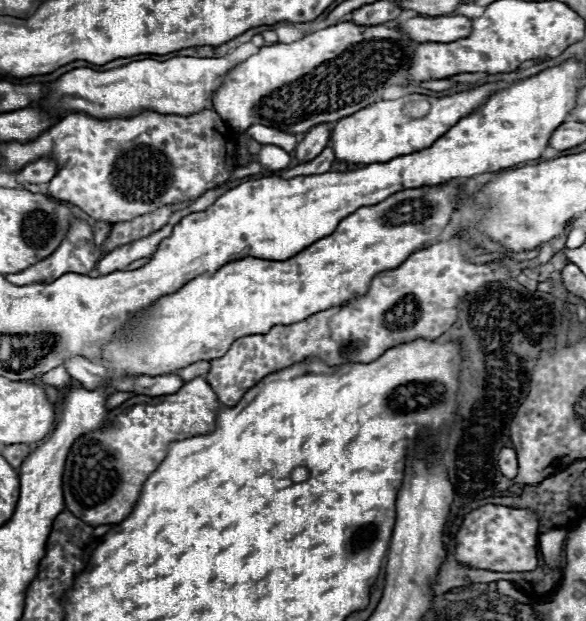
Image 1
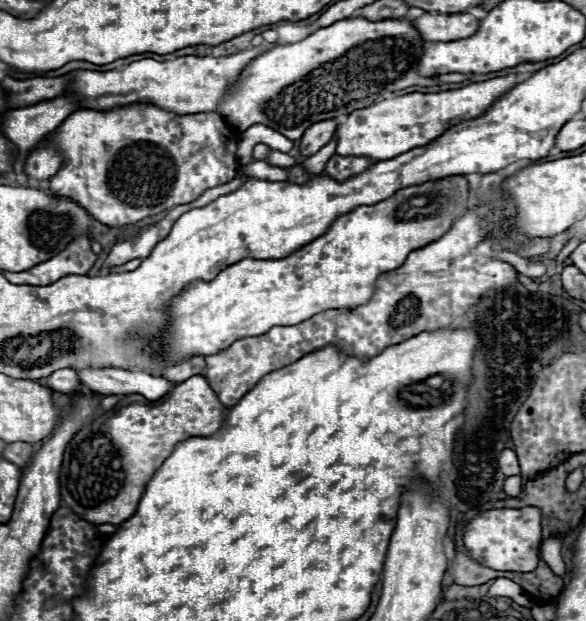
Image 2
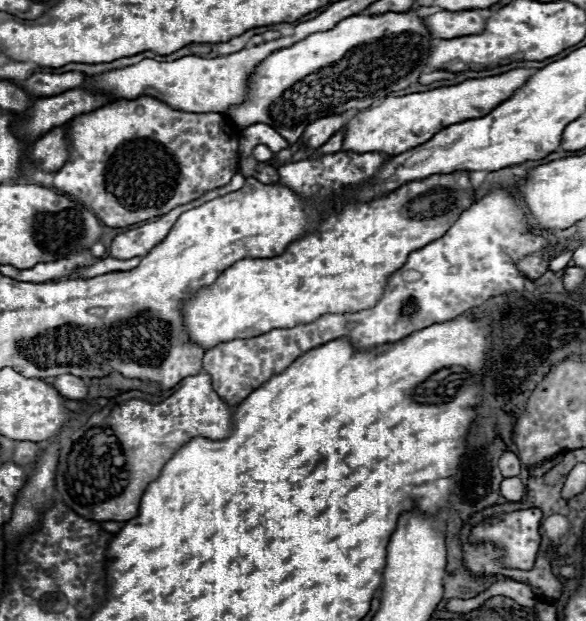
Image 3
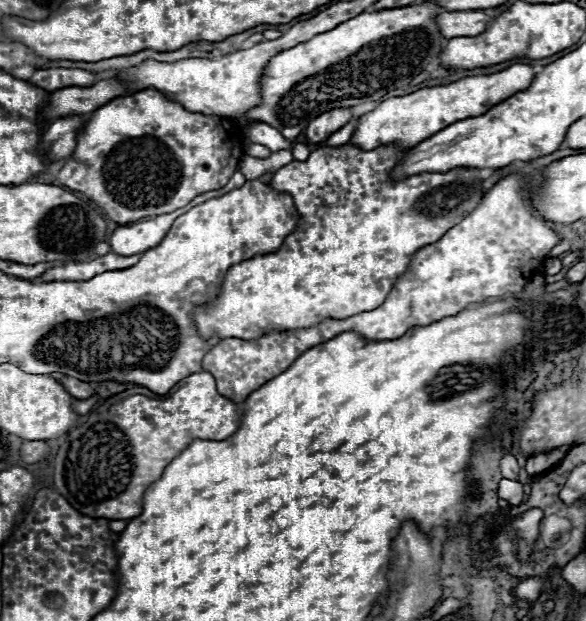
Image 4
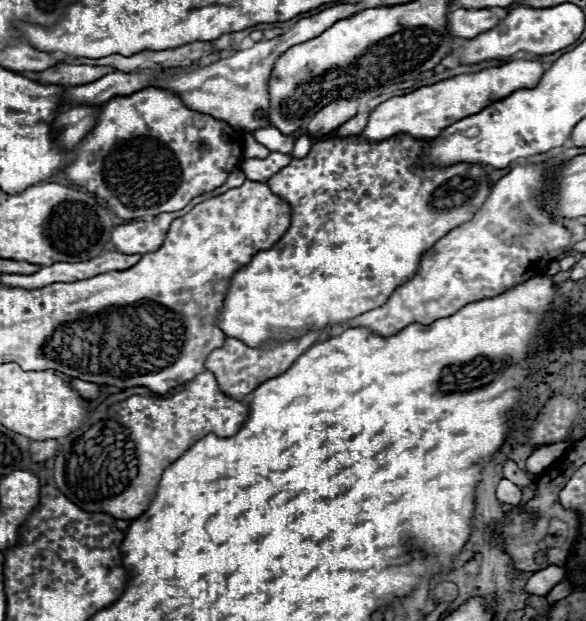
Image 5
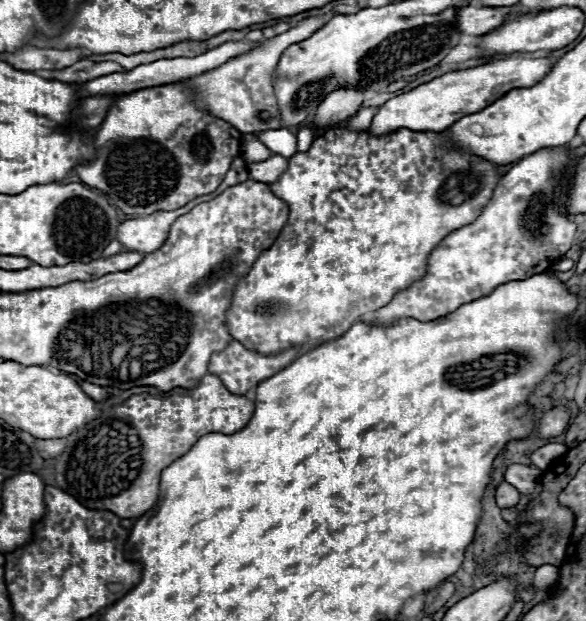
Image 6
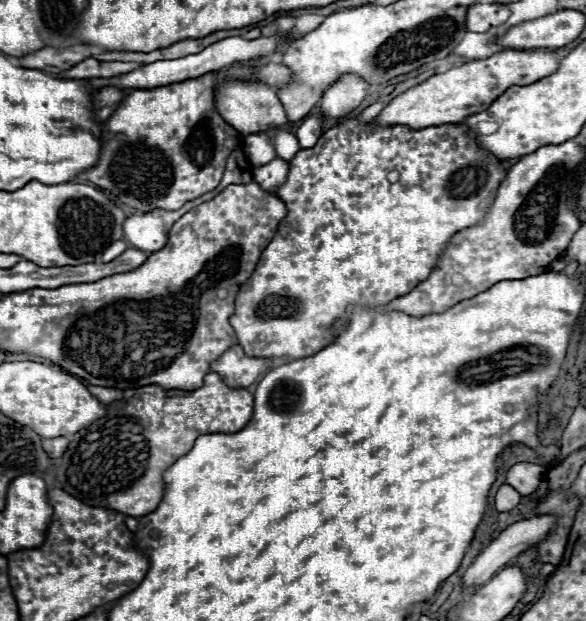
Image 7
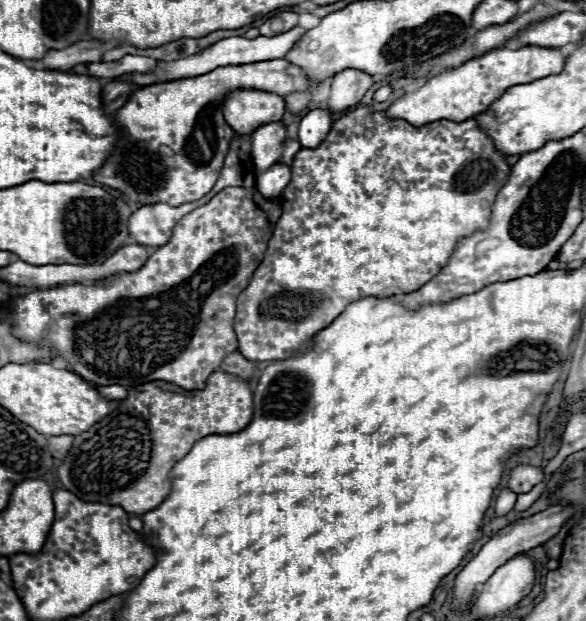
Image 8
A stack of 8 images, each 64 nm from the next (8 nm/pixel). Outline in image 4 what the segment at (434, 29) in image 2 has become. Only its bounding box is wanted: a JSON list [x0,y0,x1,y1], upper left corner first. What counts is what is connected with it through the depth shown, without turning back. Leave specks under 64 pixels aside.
[436,10,492,38]

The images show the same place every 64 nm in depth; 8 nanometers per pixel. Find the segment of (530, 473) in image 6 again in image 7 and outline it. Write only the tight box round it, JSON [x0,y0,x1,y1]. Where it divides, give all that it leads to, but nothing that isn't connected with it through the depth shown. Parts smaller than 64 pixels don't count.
[506,464,546,494]

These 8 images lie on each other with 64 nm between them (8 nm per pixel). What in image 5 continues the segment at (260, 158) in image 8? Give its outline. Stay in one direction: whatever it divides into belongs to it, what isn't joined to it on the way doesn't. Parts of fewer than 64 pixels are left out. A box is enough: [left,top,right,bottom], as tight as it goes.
[244,134,270,158]

